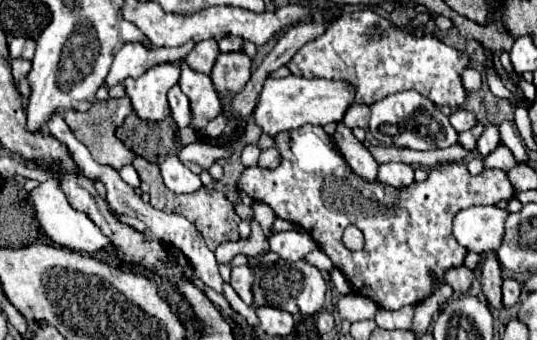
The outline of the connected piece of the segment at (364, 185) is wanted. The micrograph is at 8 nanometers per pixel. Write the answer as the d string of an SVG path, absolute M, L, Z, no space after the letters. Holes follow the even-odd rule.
M304 125L294 131L284 131L276 135L276 149L282 155L282 163L276 169L260 169L248 167L238 181L238 189L248 193L252 199L262 201L272 207L276 217L286 219L294 225L304 227L320 249L332 259L334 267L338 267L348 279L354 293L372 299L382 309L400 309L404 305L416 305L430 297L438 289L438 281L430 277L434 271L436 279L444 277L448 269L460 267L468 251L456 243L452 235L452 219L456 211L468 209L472 205L496 205L502 199L512 199L514 187L508 177L500 169L484 169L478 175L472 175L464 163L442 163L436 165L428 179L422 183L412 183L410 187L390 187L380 181L360 179L346 163L346 159L332 147L330 137L322 127ZM348 225L356 225L364 233L364 249L348 251L342 243L342 233Z

